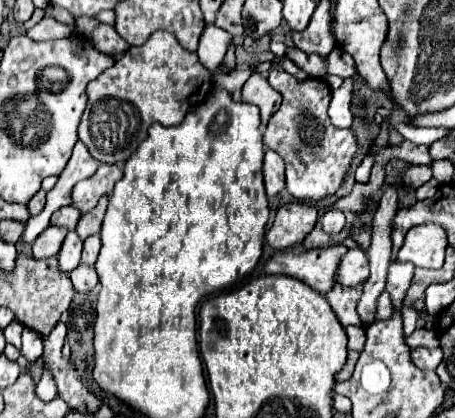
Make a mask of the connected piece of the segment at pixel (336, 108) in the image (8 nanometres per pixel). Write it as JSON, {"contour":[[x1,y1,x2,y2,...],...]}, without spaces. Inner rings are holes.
{"contour":[[346,78,344,84,332,92,332,102,328,108,330,120,336,122,338,128,350,128,352,126,352,80]]}

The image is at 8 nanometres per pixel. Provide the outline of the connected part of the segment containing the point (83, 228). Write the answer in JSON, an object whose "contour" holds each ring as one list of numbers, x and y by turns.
{"contour":[[100,198,100,202,96,204,94,210,90,210,88,214,82,214,78,226,76,226,76,234,86,240,88,236,92,234,100,234,102,230,102,220,104,220,104,214,106,214,106,204,108,204,108,198]]}

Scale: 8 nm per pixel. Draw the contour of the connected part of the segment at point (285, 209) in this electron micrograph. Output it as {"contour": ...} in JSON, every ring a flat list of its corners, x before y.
{"contour":[[290,202,278,208,272,228,266,232,266,244,274,250,284,250,300,244,314,228,318,210,310,204]]}

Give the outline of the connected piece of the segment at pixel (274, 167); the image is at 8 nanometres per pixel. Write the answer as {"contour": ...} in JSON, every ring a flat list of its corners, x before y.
{"contour":[[274,150,264,154,264,186,268,196,276,196,284,188,284,160]]}

